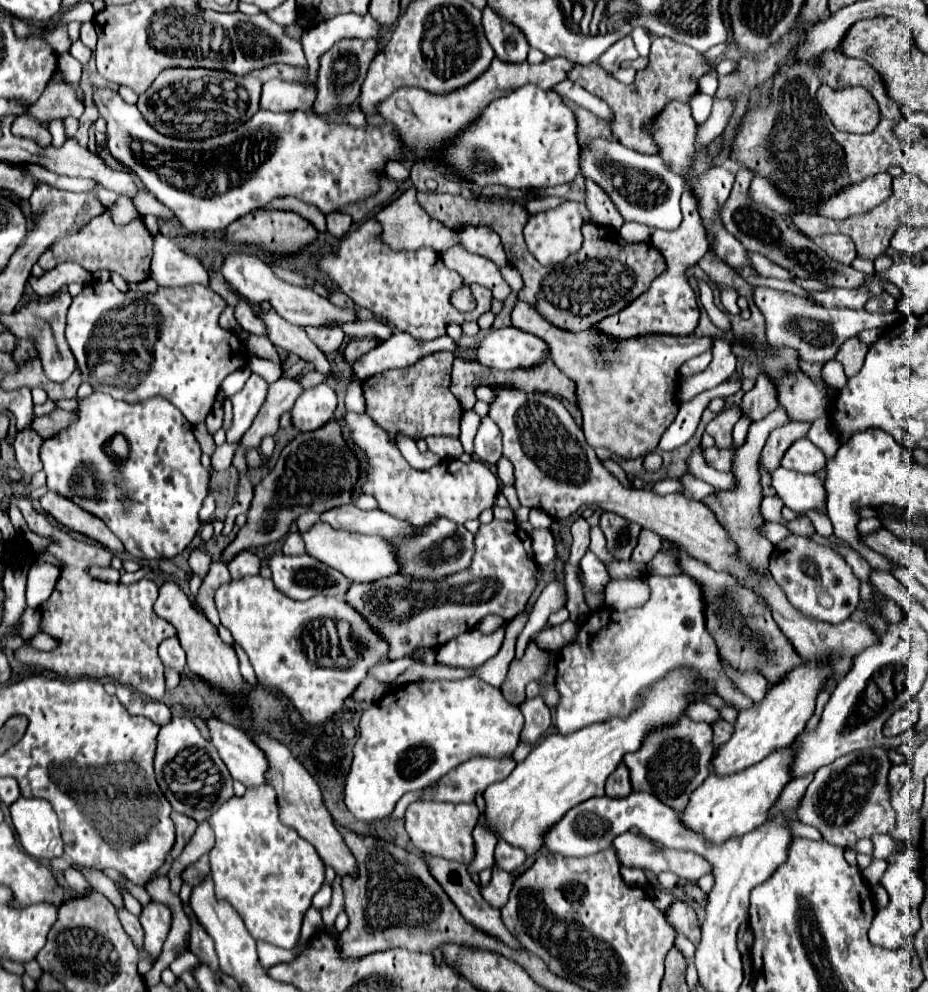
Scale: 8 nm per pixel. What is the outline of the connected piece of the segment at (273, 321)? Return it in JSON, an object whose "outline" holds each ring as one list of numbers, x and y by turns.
{"outline":[[250,304,252,310,266,322,268,328,268,338,274,346,284,348,290,354,298,354,302,360,308,360,314,364,314,368,326,376,332,376,330,372,330,364,326,360,326,356,320,352,320,348,316,348,316,344,306,336,306,330,300,326,292,326,288,322,284,322,274,310,268,310,262,314,260,306]]}

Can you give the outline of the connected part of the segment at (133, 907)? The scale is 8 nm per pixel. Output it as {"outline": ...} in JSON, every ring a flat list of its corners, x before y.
{"outline":[[117,883,115,885,118,892,122,894,122,900,124,900,124,908,128,908,132,914,140,914,140,908,142,908,142,906,140,906,140,902,138,902,138,900,136,900,136,898,134,898,134,896,128,892,128,890,120,888]]}

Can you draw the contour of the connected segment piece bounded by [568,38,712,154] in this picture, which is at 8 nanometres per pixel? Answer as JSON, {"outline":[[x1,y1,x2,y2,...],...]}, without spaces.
{"outline":[[654,38,652,50,650,50,650,64,646,70,636,72,636,78,632,84,620,84,600,66,592,66,592,64,588,68,576,66,568,74,568,78,610,106,612,110,610,130,620,144,632,150,638,150,642,154,658,154,660,148,652,140,652,132,650,132,650,124,654,122,656,114,660,114,664,106,672,100,690,104,692,96,698,92,698,80,710,72,712,72,712,66,700,52,684,44,678,44,672,38]]}

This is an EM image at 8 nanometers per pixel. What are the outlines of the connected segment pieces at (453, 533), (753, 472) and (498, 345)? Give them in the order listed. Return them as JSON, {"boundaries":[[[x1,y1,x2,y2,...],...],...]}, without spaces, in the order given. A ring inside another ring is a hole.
{"boundaries":[[[340,506,340,508,332,508,328,512,324,512,320,516,322,522,330,524,332,528,340,528,340,530,346,530,348,532,356,532,356,534,372,534,372,536,384,536,386,540,394,542,400,546,400,554,402,554,402,562,404,562,404,568,402,572,404,574,410,574,410,576,416,576,416,578,430,578,430,580,440,580,448,574,454,574,454,572,460,572,464,568,470,566,472,562,472,554,474,554,474,534,470,534,464,526,458,526,446,518,442,520,436,520,432,522,428,528,414,528,390,514,386,514,384,510,360,510,356,506],[444,542,450,542,452,546,458,546,458,554,452,554,452,556,442,556,442,544],[432,550,438,550,438,558,432,560]],[[776,408,764,420,758,420,756,424,752,424,752,428,748,430,744,446,738,448,736,458,734,458,732,472,738,478,736,490,732,490,732,492,720,492,718,490,716,496,708,496,708,498,702,500,704,504,708,504,708,508,712,508,712,512,720,520,720,524,730,532,730,536,738,544,740,558,748,560,748,564,752,568,756,568,756,570,760,568,760,572,764,572,768,568,768,558,770,558,774,546,758,532,758,526,762,526,764,520,758,516,758,508,760,508,760,502,762,502,762,486,760,486,760,476,758,476,758,470,756,470,756,462,760,458,760,452,762,452,762,446,766,442,768,432,778,428,778,426,782,426,782,424,786,424,786,422,790,422,786,412,782,408]],[[514,326,492,328,474,348,472,362,494,370,518,370,544,364,550,358,550,348,534,334]]]}

